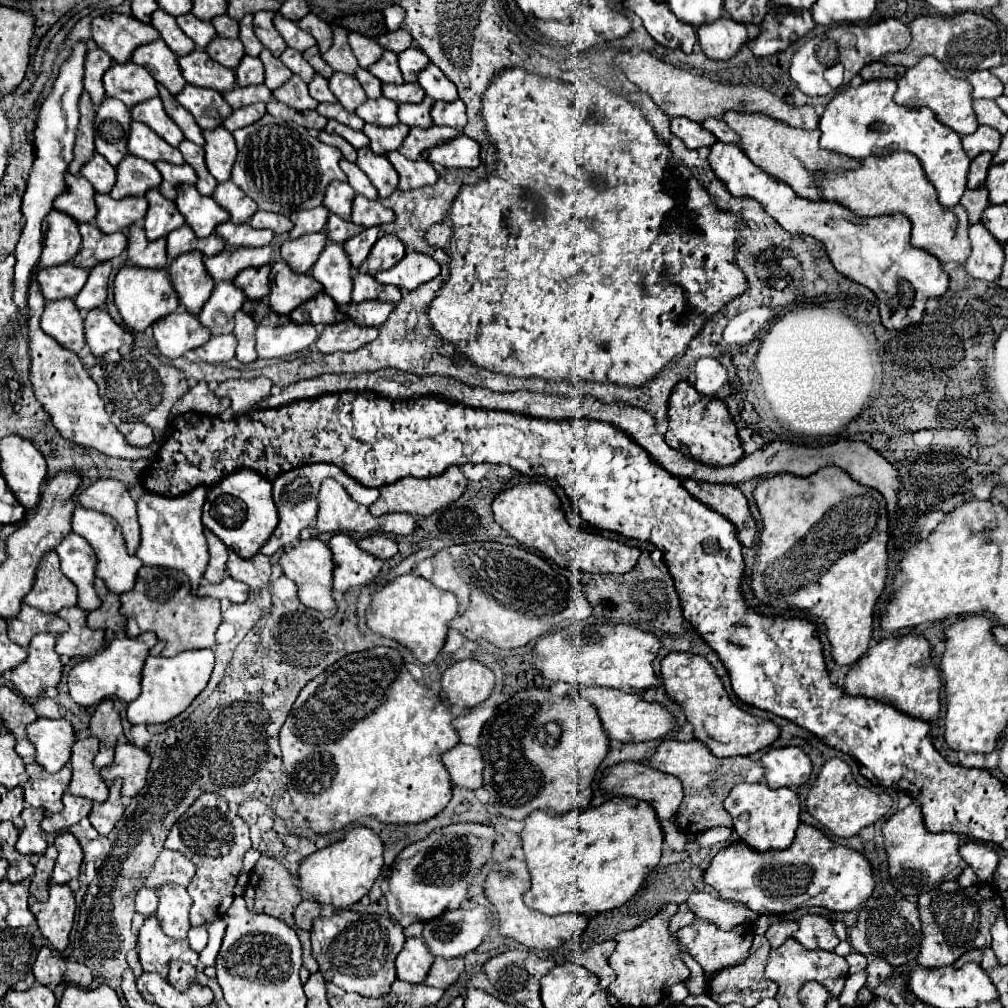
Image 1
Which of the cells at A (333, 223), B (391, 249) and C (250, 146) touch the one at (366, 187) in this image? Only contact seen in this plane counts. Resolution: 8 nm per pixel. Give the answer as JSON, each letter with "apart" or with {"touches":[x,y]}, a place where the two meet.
{"A":"apart","B":"apart","C":{"touches":[342,169]}}

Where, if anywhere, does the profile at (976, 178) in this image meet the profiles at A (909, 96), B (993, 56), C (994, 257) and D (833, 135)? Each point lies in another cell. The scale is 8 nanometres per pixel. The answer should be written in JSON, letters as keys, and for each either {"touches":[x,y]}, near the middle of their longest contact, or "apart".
{"A":"apart","B":"apart","C":"apart","D":{"touches":[967,174]}}

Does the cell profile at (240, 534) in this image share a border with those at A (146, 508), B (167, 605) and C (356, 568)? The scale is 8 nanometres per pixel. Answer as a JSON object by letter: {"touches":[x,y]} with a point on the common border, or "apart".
{"A":{"touches":[202,508]},"B":"apart","C":"apart"}

